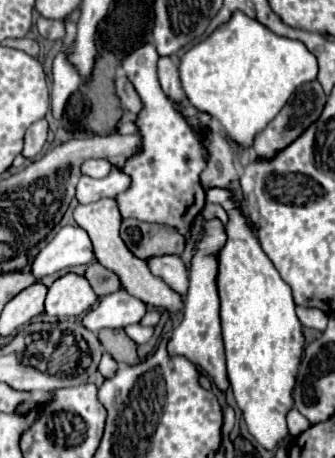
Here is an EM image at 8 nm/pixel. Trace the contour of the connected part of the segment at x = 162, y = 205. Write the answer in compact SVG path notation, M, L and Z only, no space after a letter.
M144 44L122 62L128 80L134 84L144 102L144 110L136 120L138 132L142 136L142 152L130 158L122 168L132 178L132 186L130 190L116 196L116 202L120 206L122 218L136 216L144 222L160 222L190 238L190 224L200 214L206 200L206 194L200 186L200 172L206 168L206 162L198 138L192 134L190 126L174 110L172 102L160 88L156 74L158 58L160 56L156 48L152 44Z

